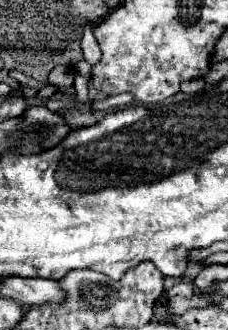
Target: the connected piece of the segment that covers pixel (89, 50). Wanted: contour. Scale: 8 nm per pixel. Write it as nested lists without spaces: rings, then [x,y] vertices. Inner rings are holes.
[[[85,28],[81,48],[83,48],[85,60],[87,60],[91,66],[99,62],[99,58],[101,58],[101,50],[99,50],[99,44],[97,44],[97,40],[95,40],[95,36],[93,36],[93,30],[91,30],[91,28]]]

